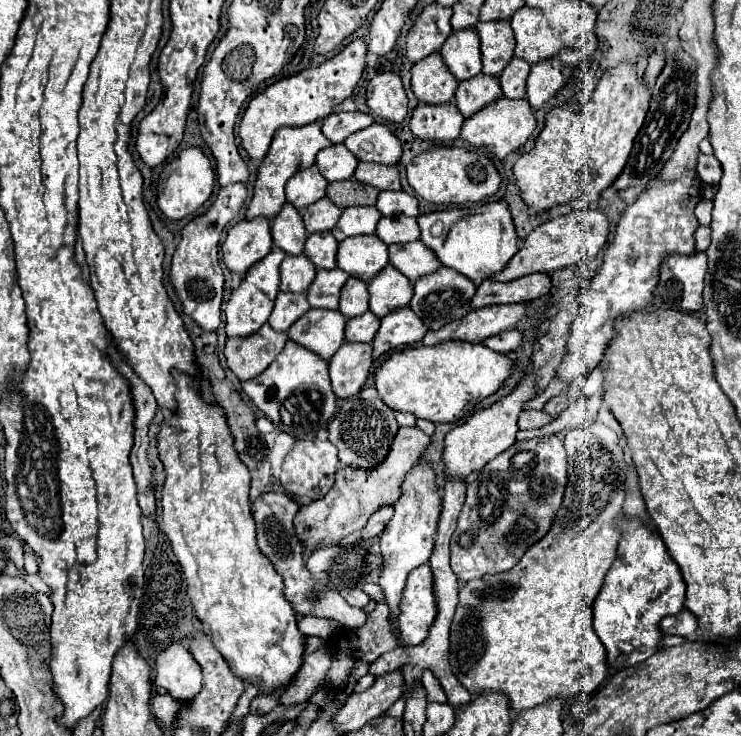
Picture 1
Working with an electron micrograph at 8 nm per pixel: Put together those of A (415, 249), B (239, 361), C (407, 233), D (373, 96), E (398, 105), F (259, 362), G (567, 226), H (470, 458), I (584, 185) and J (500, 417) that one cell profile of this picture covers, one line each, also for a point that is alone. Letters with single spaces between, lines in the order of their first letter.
A
B F
C
D E
G
H J
I

